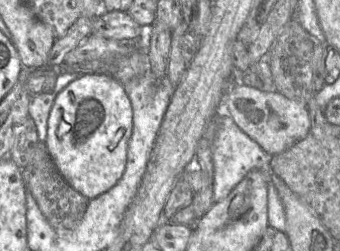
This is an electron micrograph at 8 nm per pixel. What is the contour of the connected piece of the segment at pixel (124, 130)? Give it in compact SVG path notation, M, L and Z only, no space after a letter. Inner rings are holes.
M88 73L56 96L45 144L64 179L91 200L109 191L122 177L132 132L133 109L124 86L107 73Z

